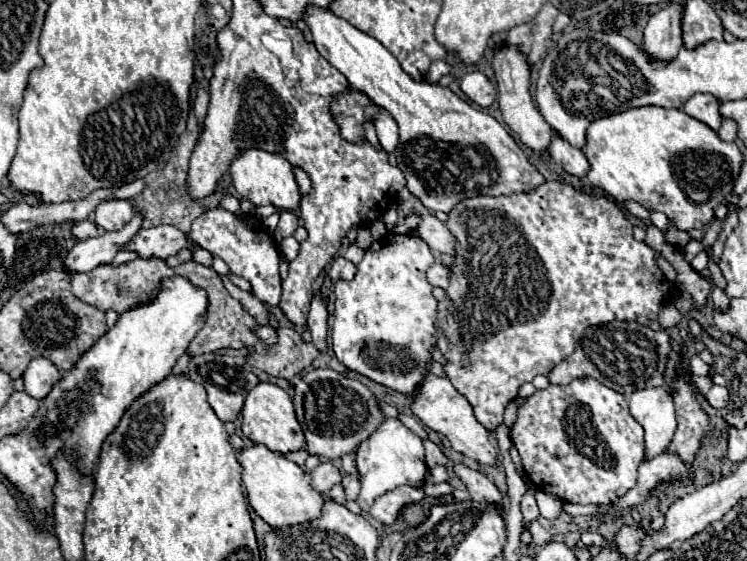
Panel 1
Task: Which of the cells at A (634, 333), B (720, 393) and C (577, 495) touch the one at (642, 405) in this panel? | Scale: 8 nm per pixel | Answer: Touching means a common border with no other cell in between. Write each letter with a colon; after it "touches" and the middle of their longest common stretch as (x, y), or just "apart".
A: touches (644, 388)
B: apart
C: touches (640, 426)

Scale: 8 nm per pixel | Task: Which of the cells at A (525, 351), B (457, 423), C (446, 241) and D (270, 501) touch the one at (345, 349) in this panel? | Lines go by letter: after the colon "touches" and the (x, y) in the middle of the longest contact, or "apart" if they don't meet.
A: touches (435, 325)
B: touches (420, 385)
C: touches (425, 242)
D: apart

